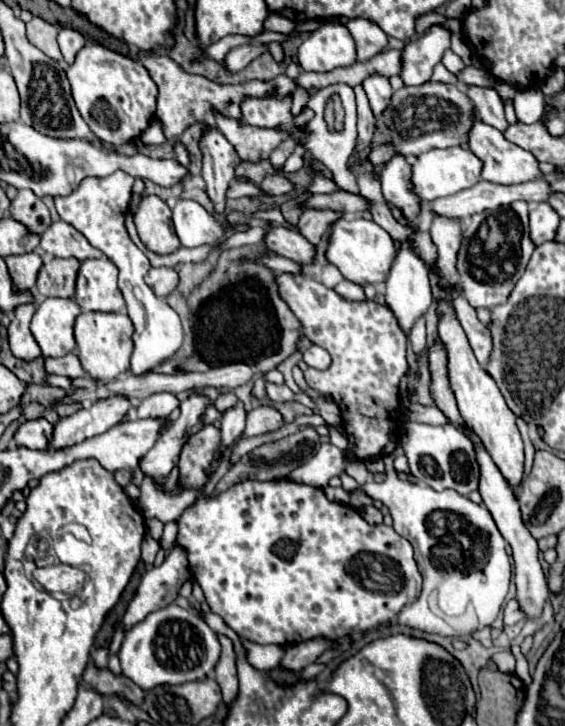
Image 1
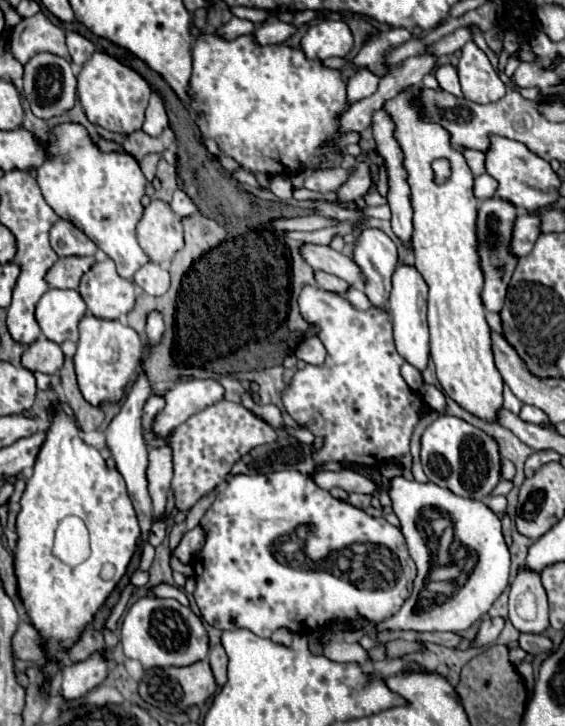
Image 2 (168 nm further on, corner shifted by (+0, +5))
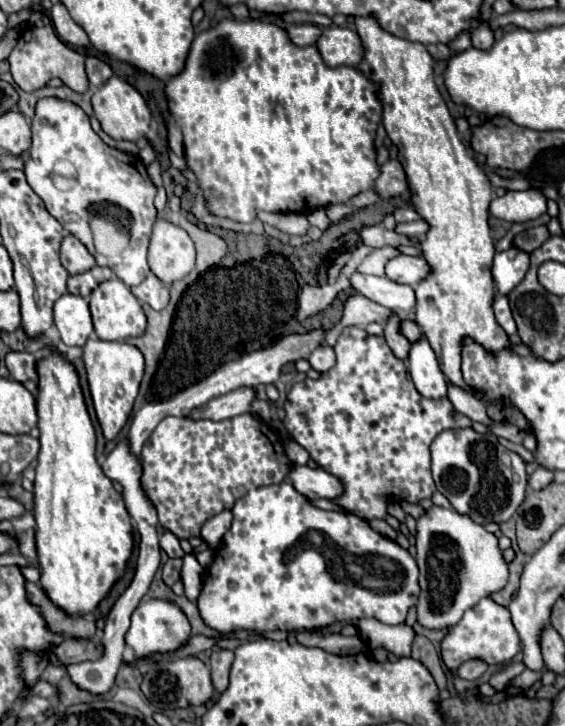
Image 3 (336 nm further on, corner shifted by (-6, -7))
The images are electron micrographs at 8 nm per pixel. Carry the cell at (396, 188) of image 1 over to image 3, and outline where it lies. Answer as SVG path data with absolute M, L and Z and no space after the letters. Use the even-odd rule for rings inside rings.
M421 338L419 342L411 344L411 354L407 360L411 380L417 388L417 392L425 398L443 398L447 396L447 382L439 368L439 362L435 358L435 352L431 350L427 338Z

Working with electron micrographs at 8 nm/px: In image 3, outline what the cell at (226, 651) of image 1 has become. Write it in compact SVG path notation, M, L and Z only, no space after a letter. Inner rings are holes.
M215 650L211 654L211 680L217 692L225 692L229 686L229 670L233 664L231 650Z

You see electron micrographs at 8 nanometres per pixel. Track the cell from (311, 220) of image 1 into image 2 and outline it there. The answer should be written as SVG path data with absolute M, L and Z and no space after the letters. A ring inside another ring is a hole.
M355 162L353 164L357 170L347 178L347 182L343 182L335 194L339 196L341 202L353 202L359 196L365 196L367 190L371 188L371 176L369 176L369 166L367 162Z

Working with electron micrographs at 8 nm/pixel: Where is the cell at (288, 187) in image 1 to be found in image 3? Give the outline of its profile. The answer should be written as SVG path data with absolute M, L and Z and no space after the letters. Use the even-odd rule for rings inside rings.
M369 190L369 192L361 192L359 196L355 196L355 198L353 198L353 204L359 206L359 208L363 208L363 206L371 206L371 204L375 204L377 200L379 200L379 194L373 192L373 190Z

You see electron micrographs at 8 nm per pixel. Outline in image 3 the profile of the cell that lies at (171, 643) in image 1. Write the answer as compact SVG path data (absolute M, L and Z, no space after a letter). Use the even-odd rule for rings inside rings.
M143 598L141 604L133 610L131 626L125 634L125 642L133 648L135 658L151 656L151 652L169 652L177 650L189 640L189 622L185 614L171 602L155 600L155 598Z

